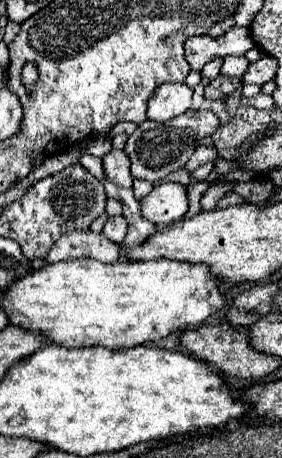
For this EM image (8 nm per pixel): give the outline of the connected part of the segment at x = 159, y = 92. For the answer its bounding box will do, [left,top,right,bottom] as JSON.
[148,84,192,122]

